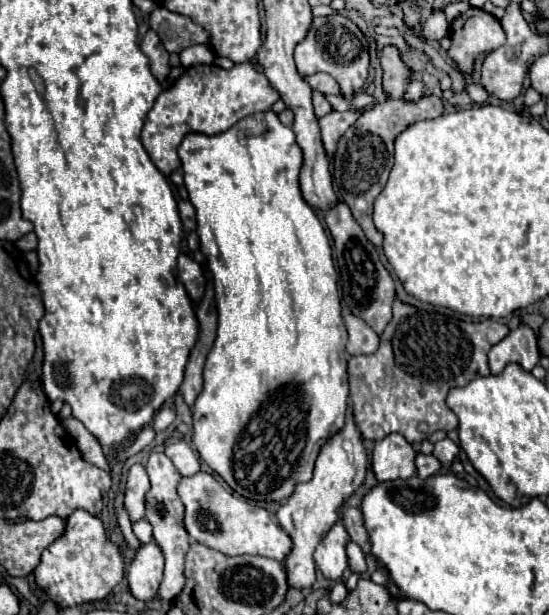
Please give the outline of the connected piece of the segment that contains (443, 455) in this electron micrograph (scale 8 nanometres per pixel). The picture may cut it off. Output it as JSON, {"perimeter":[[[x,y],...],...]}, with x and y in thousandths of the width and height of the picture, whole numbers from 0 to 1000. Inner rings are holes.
{"perimeter":[[[807,714],[800,720],[792,720],[792,733],[789,740],[807,753],[807,756],[818,756],[836,737],[836,724],[829,724],[821,714]]]}

